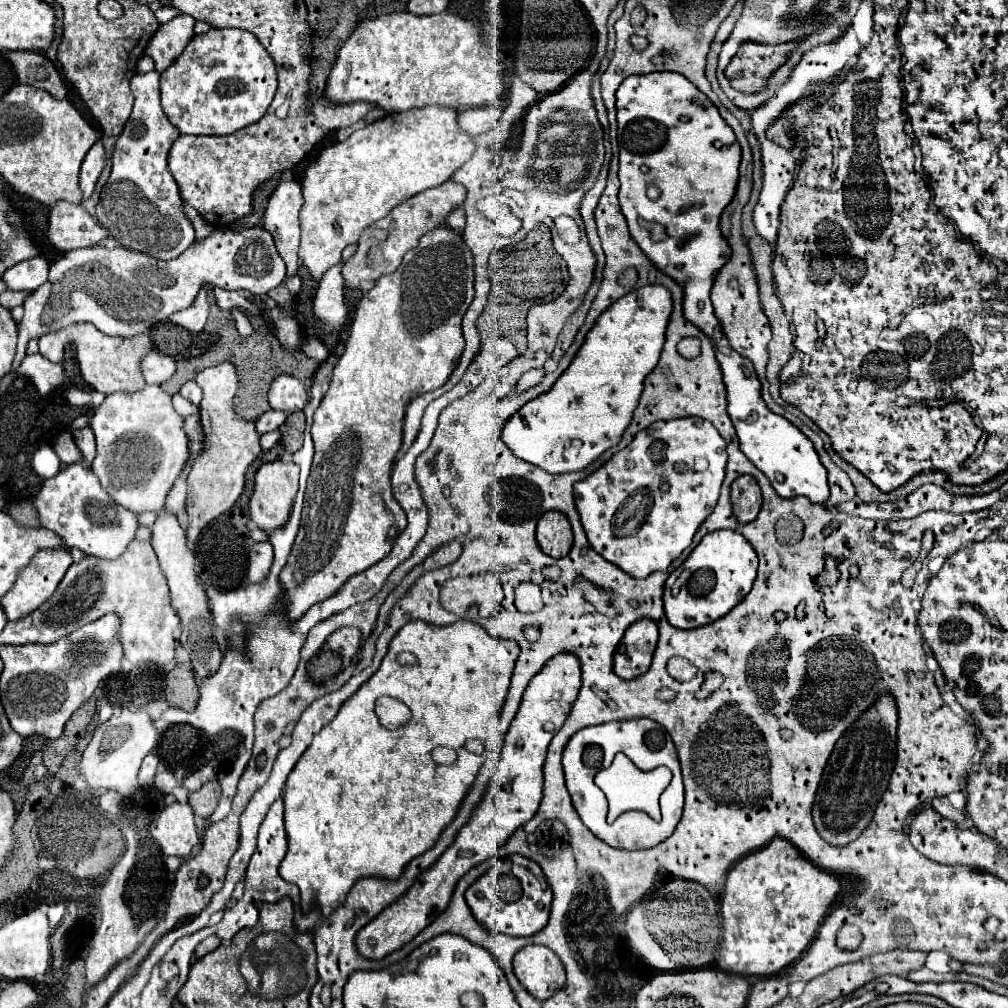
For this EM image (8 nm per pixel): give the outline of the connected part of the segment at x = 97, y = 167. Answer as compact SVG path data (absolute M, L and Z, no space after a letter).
M97 141L97 143L89 149L89 153L85 155L85 161L83 161L83 165L81 165L79 183L81 183L81 189L83 189L85 199L93 195L95 183L97 183L97 179L101 177L103 167L105 167L105 145L103 145L103 141Z

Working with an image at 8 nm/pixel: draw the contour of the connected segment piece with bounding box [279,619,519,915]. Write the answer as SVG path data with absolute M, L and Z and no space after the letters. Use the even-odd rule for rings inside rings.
M459 619L445 627L425 621L409 621L397 631L373 677L349 697L337 717L315 735L313 743L289 773L283 791L289 851L281 861L279 875L299 887L303 911L317 903L323 915L329 915L345 901L345 895L359 877L377 875L397 879L413 857L435 845L443 827L455 817L459 803L485 761L485 751L473 753L465 747L465 741L479 739L487 745L489 739L495 737L517 657L519 645L515 641L495 639L485 627L467 619ZM399 651L415 653L419 659L417 665L401 667L395 661ZM381 695L395 697L411 709L413 717L409 725L389 731L379 723L375 701ZM439 745L455 749L455 763L439 765L433 761L431 751Z

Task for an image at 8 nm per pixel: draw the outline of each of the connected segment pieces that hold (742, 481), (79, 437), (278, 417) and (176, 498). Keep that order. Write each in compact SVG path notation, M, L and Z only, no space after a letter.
M741 475L731 485L733 513L741 523L749 523L757 517L761 509L761 489L751 475Z
M83 427L83 429L73 431L73 439L83 455L83 463L89 467L95 457L95 435L93 435L91 427Z
M271 409L271 411L267 411L263 417L259 417L259 421L255 423L255 429L259 431L259 435L263 435L263 433L269 433L269 431L279 429L285 419L287 419L285 413Z
M177 479L173 491L169 491L167 495L167 509L177 515L179 509L183 509L183 501L185 501L185 479Z

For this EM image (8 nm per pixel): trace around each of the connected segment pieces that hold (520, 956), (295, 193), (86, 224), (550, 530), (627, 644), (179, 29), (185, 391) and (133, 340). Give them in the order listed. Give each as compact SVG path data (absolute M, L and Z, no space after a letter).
M527 945L513 957L519 983L537 999L545 1001L565 985L565 969L559 957L543 945Z
M281 181L271 193L263 213L263 229L273 235L277 251L287 265L287 275L297 273L297 249L299 249L297 215L301 205L303 205L301 185L297 181Z
M57 203L49 213L49 245L59 251L93 247L107 237L107 231L91 219L83 205Z
M559 511L545 513L537 523L537 543L549 557L565 557L573 545L573 533L567 517Z
M643 617L635 621L617 649L613 671L623 679L635 679L651 665L651 657L657 645L657 623Z
M179 15L159 27L145 48L145 54L155 61L155 71L163 71L163 67L169 67L169 63L175 61L175 57L195 35L193 25L193 17Z
M187 381L183 387L181 387L181 391L179 391L185 399L189 399L193 405L199 405L199 401L201 401L201 387L195 383L195 381Z
M79 323L71 325L53 333L47 333L39 337L39 353L47 357L53 363L63 361L65 349L73 343L77 347L77 361L83 379L101 393L115 393L115 391L141 391L145 387L145 379L141 375L139 359L151 349L151 337L147 333L139 333L133 337L111 337L103 335L95 325L91 323Z

